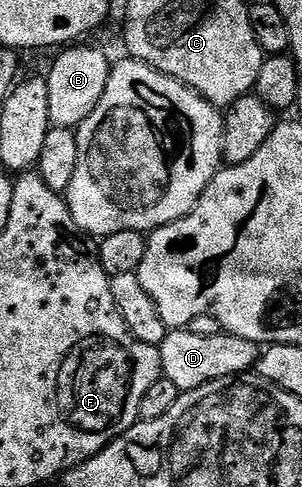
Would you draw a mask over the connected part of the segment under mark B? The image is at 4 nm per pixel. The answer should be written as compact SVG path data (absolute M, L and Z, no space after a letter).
M72 44L61 49L60 54L52 62L52 67L46 71L48 87L50 88L50 123L67 130L78 128L98 108L98 100L106 92L110 61L100 50L92 46Z

